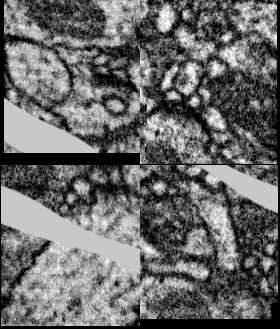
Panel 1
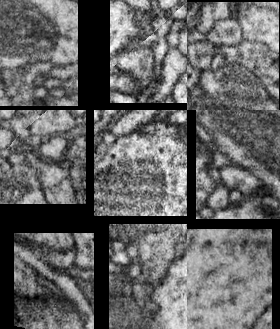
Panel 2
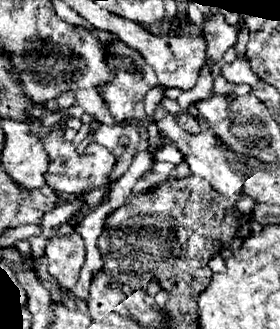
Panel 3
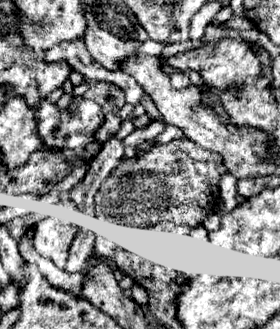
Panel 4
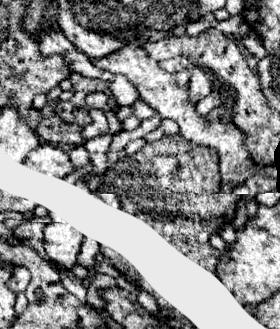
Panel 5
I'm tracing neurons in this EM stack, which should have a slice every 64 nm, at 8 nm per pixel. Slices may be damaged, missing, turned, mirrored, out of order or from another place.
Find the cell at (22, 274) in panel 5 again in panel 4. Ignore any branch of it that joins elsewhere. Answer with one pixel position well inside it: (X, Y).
(7, 300)

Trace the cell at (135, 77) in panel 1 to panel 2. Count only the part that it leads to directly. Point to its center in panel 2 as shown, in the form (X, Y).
(140, 64)

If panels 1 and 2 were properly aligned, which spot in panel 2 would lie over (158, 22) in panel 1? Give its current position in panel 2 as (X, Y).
(168, 34)

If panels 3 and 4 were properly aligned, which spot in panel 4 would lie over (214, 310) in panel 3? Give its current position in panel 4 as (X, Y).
(187, 310)

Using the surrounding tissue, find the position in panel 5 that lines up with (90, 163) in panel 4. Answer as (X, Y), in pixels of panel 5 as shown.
(85, 159)

